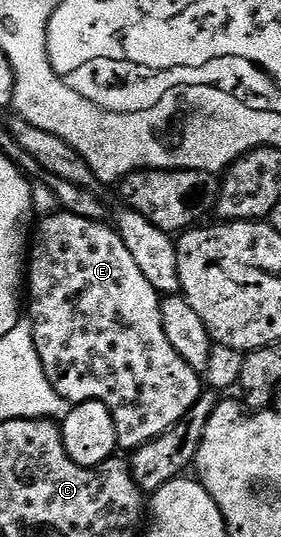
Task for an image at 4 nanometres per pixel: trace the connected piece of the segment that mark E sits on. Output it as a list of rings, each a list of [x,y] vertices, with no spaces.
[[[54,210],[36,221],[35,231],[31,236],[31,247],[27,252],[27,320],[33,326],[35,350],[39,354],[39,362],[43,362],[43,370],[51,386],[70,405],[82,404],[88,400],[103,402],[103,406],[107,406],[107,410],[111,410],[113,415],[118,449],[132,450],[159,438],[159,434],[163,434],[168,428],[174,428],[197,405],[203,391],[203,380],[198,372],[187,366],[187,362],[183,362],[183,358],[179,358],[179,354],[175,354],[175,346],[171,346],[163,330],[162,297],[155,290],[155,286],[151,286],[151,282],[143,278],[143,270],[139,270],[135,258],[131,258],[131,250],[123,246],[123,238],[118,234],[116,227],[109,225],[108,228],[107,225],[108,223],[100,220],[79,218],[79,214],[71,214],[64,210]]]

